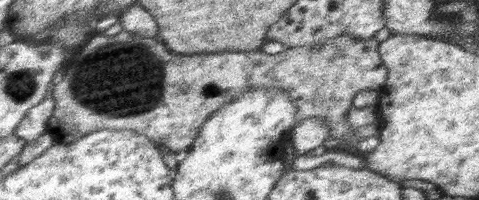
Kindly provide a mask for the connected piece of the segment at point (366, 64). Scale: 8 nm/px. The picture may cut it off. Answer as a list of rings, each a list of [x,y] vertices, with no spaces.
[[[121,31],[114,36],[93,37],[81,52],[70,61],[63,80],[54,85],[52,97],[54,111],[48,120],[47,133],[56,137],[59,144],[71,144],[82,136],[101,129],[127,129],[156,140],[163,148],[181,156],[193,144],[199,129],[213,112],[218,111],[237,95],[259,87],[273,87],[287,93],[296,104],[298,114],[294,126],[309,117],[321,117],[330,126],[330,138],[341,138],[344,148],[354,148],[363,139],[379,136],[381,126],[377,124],[355,128],[346,123],[346,114],[359,92],[380,90],[387,82],[388,68],[379,54],[380,40],[352,38],[340,34],[322,46],[297,46],[285,48],[280,54],[255,51],[222,51],[205,55],[179,55],[158,38],[139,36],[137,33]]]

